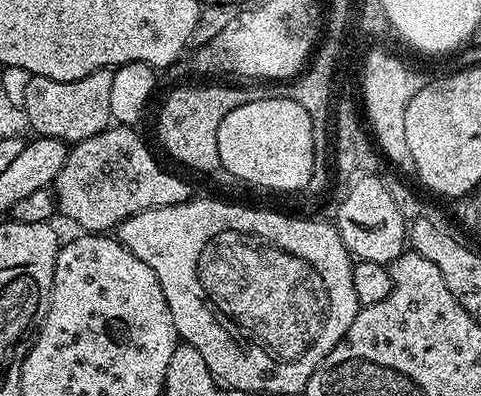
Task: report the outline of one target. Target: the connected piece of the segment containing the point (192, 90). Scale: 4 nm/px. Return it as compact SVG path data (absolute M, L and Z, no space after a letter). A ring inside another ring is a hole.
M200 84L172 90L156 118L156 134L160 137L165 152L174 161L181 162L192 170L201 170L204 174L211 170L219 171L221 164L218 156L218 124L222 124L222 120L226 120L226 116L234 112L234 108L254 100L256 94L252 94L252 84L236 84L236 94L232 94L232 84L228 84L224 90L203 90ZM243 87L248 94L240 94Z

